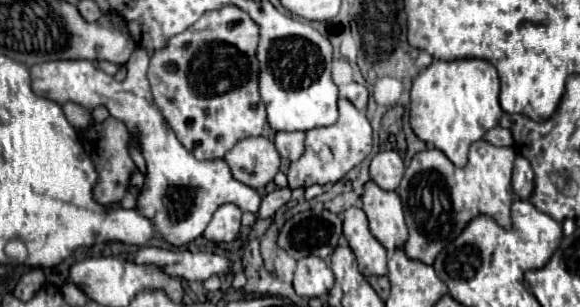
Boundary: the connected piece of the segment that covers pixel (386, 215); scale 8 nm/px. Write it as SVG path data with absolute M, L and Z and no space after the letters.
M367 181L363 199L363 211L369 219L369 229L377 241L387 249L405 245L407 225L403 219L401 199L395 191L383 191L377 183Z

